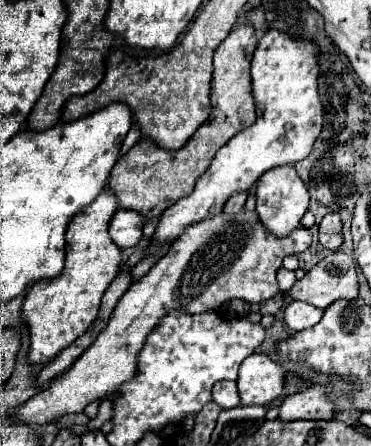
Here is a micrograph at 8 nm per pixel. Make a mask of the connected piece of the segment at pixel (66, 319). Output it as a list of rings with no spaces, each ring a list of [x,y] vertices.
[[[104,187],[100,195],[68,223],[66,265],[62,273],[30,287],[24,301],[24,317],[30,327],[28,363],[52,361],[64,347],[72,345],[94,323],[100,309],[100,299],[122,265],[122,249],[108,235],[108,225],[116,209],[116,195],[110,187]]]

